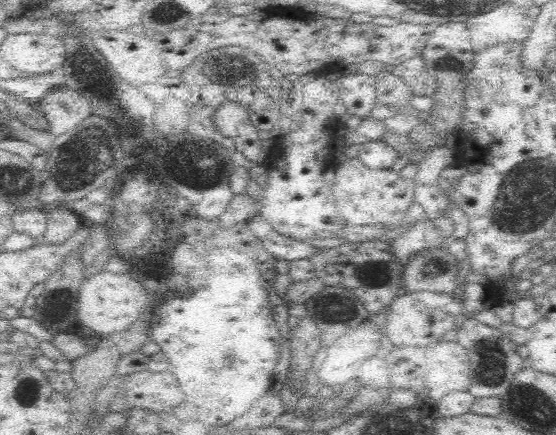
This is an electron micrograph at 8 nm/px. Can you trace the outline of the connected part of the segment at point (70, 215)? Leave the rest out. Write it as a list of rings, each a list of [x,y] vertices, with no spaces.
[[[55,205],[46,209],[45,214],[47,227],[42,236],[45,244],[64,244],[86,221],[81,207]]]

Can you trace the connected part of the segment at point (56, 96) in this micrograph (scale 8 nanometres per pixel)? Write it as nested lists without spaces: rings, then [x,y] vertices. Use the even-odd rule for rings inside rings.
[[[62,88],[42,100],[42,113],[48,123],[48,132],[54,136],[66,134],[91,115],[89,102],[77,92]]]

